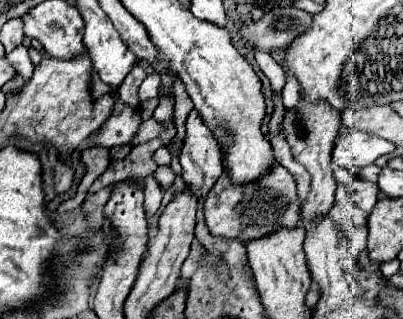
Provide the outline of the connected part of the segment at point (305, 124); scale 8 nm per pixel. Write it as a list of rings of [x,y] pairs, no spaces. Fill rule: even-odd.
[[[301,97],[299,109],[285,113],[283,135],[287,137],[287,141],[293,149],[293,155],[299,157],[301,163],[305,165],[305,169],[311,173],[311,189],[309,189],[309,195],[307,195],[307,199],[303,203],[303,211],[301,211],[303,221],[311,221],[313,217],[323,217],[333,207],[333,201],[335,201],[333,195],[335,195],[337,181],[335,181],[329,165],[331,165],[333,141],[337,137],[339,127],[341,127],[339,113],[335,109],[327,107],[327,103],[307,103],[307,99]]]

